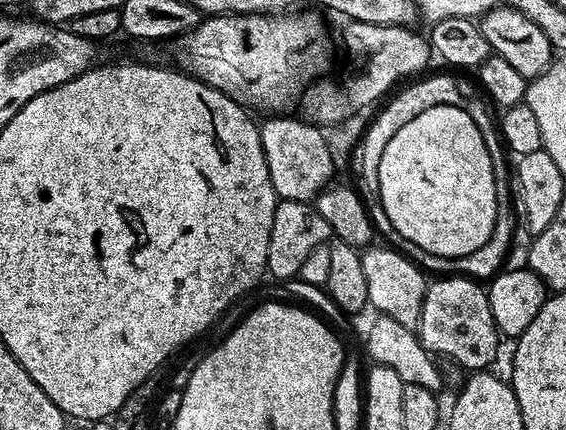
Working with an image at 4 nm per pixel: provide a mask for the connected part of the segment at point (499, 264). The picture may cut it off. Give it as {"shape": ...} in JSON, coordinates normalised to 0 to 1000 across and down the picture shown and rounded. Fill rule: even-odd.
{"shape":[[[850,240],[827,242],[825,256],[829,270],[839,281],[846,309],[853,309],[853,328],[860,337],[860,356],[867,356],[867,384],[875,402],[875,458],[878,460],[878,512],[875,514],[875,533],[867,542],[867,551],[846,579],[839,579],[839,588],[825,588],[809,602],[784,602],[774,593],[747,586],[731,570],[731,565],[717,565],[716,556],[698,535],[686,540],[686,563],[696,577],[712,577],[714,591],[721,593],[739,621],[749,626],[753,633],[770,635],[779,644],[820,644],[837,653],[864,653],[871,642],[880,637],[894,619],[892,591],[899,584],[899,572],[906,565],[906,535],[912,533],[913,519],[917,528],[917,509],[906,502],[906,481],[910,491],[910,435],[903,423],[903,370],[896,358],[896,344],[882,312],[880,288],[864,270],[864,258]],[[899,370],[901,379],[899,379]],[[892,612],[892,614],[890,614]]]}

